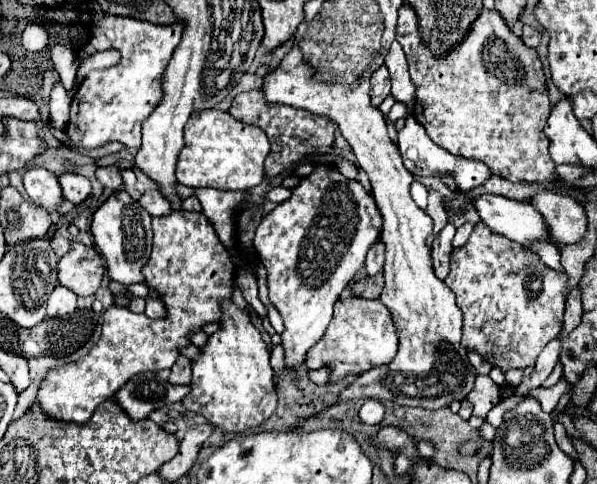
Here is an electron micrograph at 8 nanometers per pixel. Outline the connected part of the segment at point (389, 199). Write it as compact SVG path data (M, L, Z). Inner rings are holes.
M293 45L281 65L263 79L263 91L267 101L295 105L311 113L325 115L339 125L341 135L351 145L357 167L363 169L371 181L371 193L383 215L381 239L387 253L383 267L385 289L381 293L381 301L393 315L393 323L399 333L399 351L391 363L361 373L355 383L339 395L339 399L369 397L423 409L441 409L451 405L451 401L463 401L473 391L477 377L475 367L469 363L467 353L459 343L463 313L455 305L453 293L435 277L431 269L431 251L425 245L425 239L433 231L433 221L409 195L413 177L405 169L399 149L387 135L385 117L369 103L369 83L351 81L351 85L331 85L331 81L319 81L319 77L315 77L315 69L303 61L299 45Z

